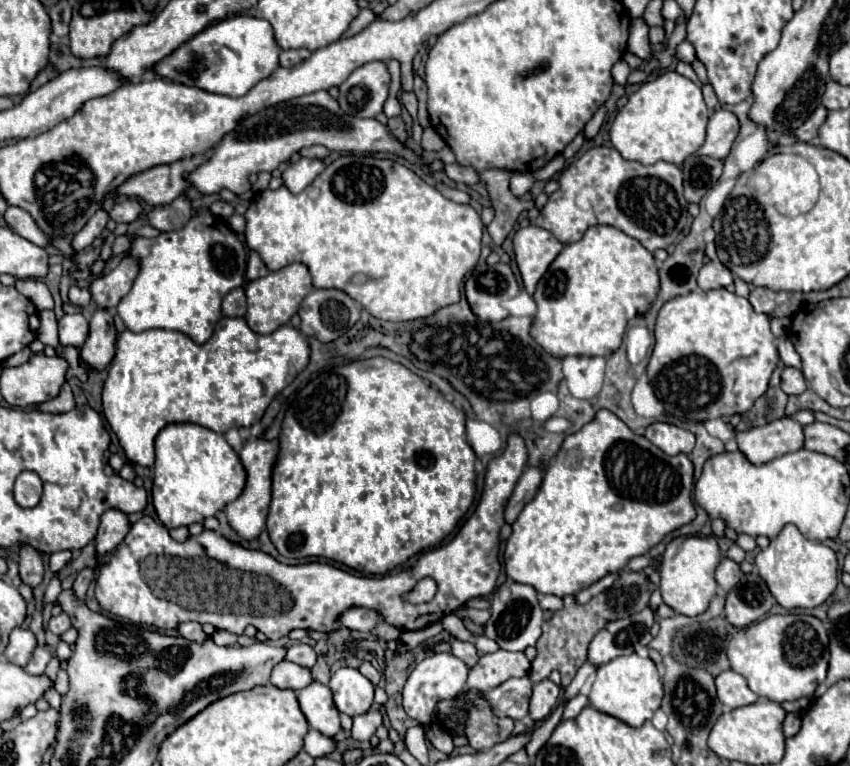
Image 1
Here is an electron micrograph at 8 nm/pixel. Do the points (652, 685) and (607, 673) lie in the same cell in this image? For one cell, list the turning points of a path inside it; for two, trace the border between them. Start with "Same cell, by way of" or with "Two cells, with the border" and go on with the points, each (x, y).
Same cell, by way of (636, 697)

